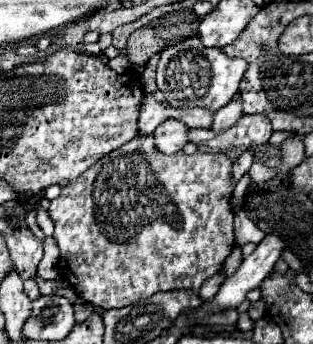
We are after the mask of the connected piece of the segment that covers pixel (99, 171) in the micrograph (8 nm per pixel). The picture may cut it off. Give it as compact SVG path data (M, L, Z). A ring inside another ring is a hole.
M133 139L131 145L105 155L81 177L69 181L61 195L51 201L49 217L55 223L53 237L61 251L59 275L69 281L83 301L103 309L121 309L159 291L189 289L199 293L201 283L221 269L235 245L229 203L233 193L233 185L229 185L231 165L233 161L225 153L157 153L153 139L149 147L143 145L141 149L139 141Z

